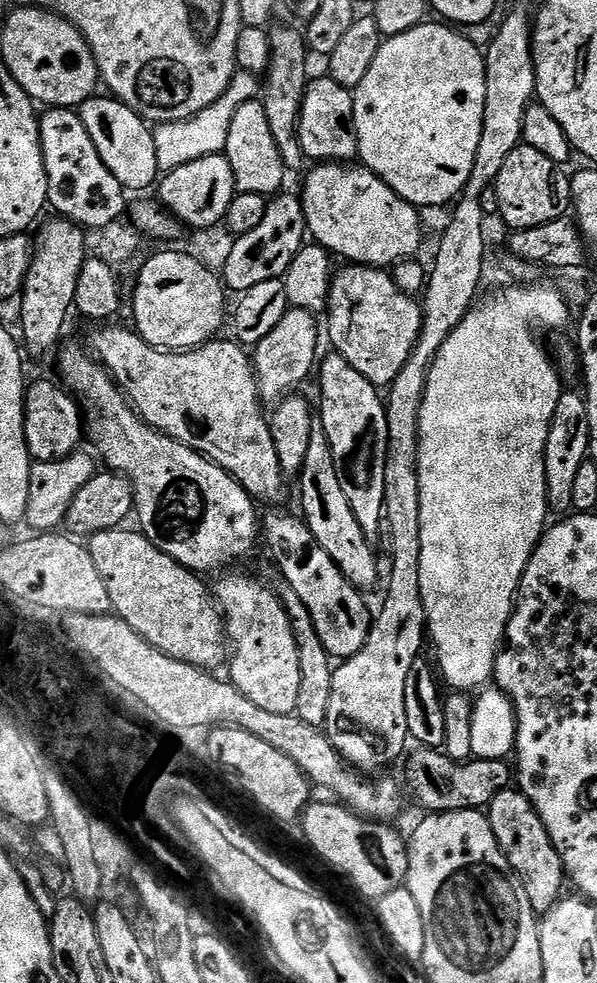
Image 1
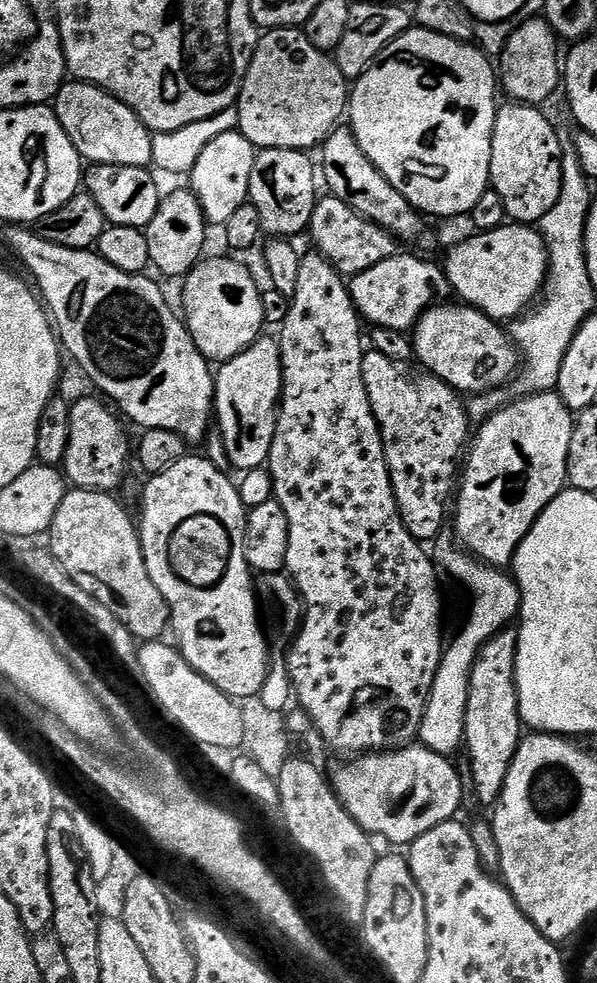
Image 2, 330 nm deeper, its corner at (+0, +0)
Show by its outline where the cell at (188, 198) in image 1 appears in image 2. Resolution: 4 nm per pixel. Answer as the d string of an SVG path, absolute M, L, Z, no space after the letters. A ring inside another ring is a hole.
M191 190L172 192L161 199L158 214L147 226L150 242L151 267L160 271L161 277L185 277L205 255L204 244L208 240L209 223L204 218L204 211L198 198Z

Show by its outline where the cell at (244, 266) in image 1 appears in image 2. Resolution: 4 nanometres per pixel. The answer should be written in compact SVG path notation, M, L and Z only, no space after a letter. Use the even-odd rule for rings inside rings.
M265 148L257 151L254 170L250 173L248 199L260 215L261 233L272 238L296 238L299 232L307 233L309 231L318 199L318 193L316 193L318 168L317 165L316 168L312 165L312 160L308 156L311 155L307 151L299 152L289 148Z

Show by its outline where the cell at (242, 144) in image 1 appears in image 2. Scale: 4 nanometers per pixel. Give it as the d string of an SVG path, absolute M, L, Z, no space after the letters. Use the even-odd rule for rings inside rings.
M238 130L218 134L214 142L209 142L206 150L194 162L190 173L190 190L198 198L204 211L204 218L211 224L225 224L230 222L241 206L249 203L250 173L254 170L257 149Z

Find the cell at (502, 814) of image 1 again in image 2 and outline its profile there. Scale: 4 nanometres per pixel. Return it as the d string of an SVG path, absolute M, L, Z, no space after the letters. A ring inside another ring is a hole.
M505 626L481 646L470 674L470 690L464 719L466 764L471 768L478 795L484 806L495 805L502 794L510 762L522 739L522 721L516 689L516 634Z

